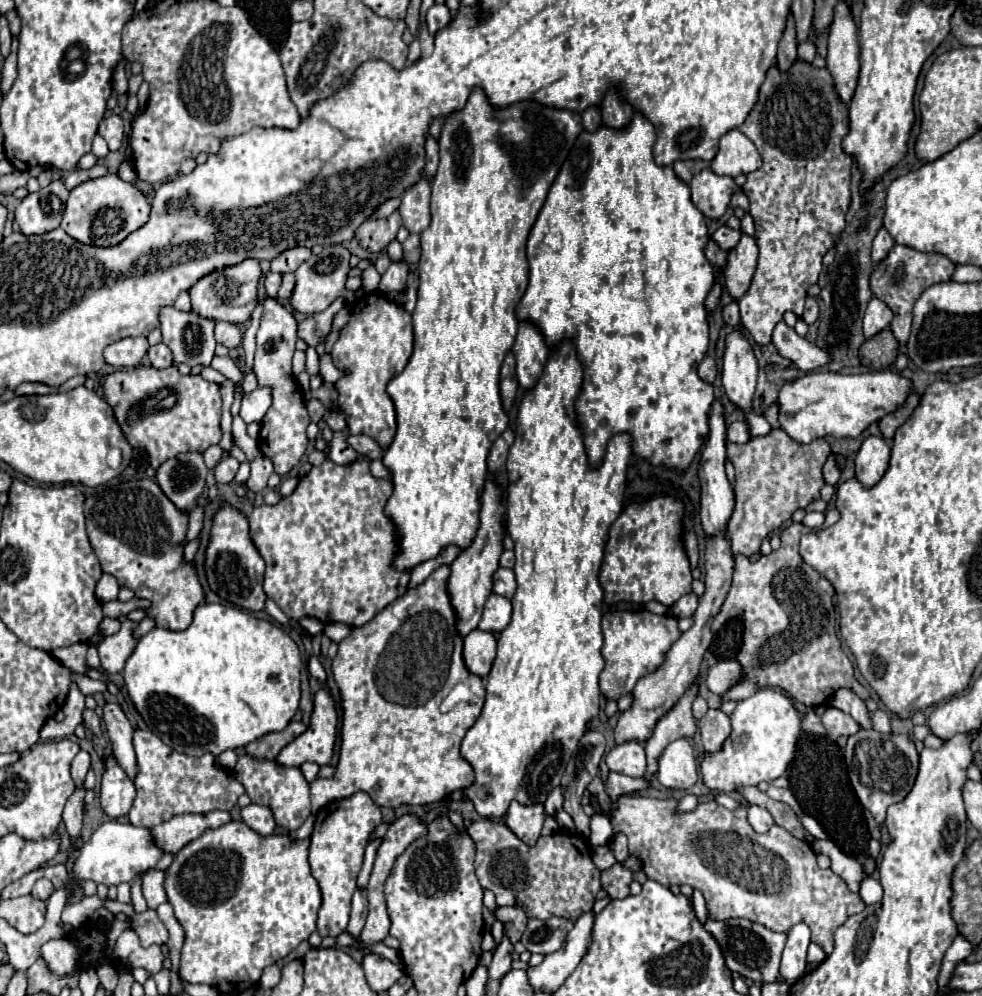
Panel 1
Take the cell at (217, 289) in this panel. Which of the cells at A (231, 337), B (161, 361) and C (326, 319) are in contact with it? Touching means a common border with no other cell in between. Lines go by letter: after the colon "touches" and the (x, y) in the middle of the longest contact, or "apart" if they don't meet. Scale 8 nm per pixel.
A: touches (228, 321)
B: apart
C: apart

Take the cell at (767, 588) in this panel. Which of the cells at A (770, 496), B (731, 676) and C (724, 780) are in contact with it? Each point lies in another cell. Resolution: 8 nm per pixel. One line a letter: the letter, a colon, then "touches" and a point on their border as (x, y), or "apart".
A: touches (743, 555)
B: touches (741, 680)
C: touches (769, 687)

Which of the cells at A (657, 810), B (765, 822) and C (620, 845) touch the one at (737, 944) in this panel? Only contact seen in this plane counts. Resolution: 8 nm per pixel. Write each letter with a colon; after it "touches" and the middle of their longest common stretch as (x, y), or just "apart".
A: touches (751, 921)
B: apart
C: apart

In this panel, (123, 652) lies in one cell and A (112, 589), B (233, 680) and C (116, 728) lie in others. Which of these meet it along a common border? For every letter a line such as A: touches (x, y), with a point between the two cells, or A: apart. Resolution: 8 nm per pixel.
A: apart
B: touches (130, 655)
C: apart

